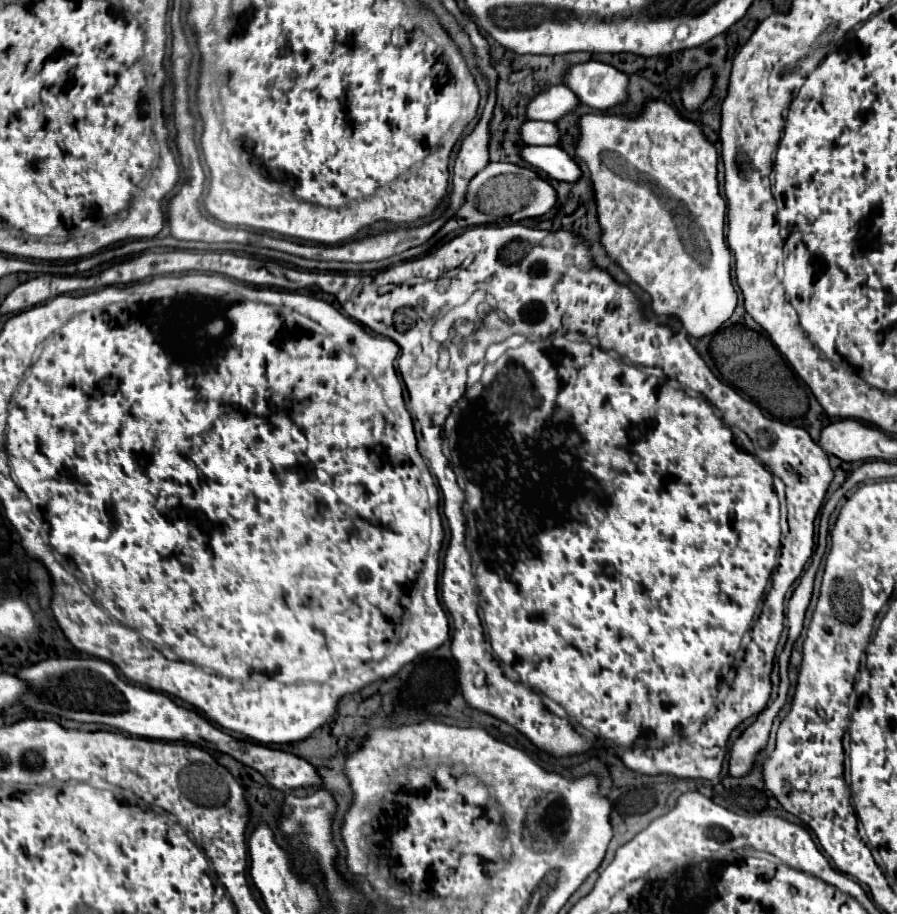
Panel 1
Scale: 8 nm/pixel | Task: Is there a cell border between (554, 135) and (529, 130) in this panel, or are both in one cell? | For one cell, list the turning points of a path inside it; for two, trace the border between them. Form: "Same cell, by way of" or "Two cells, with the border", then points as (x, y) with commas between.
Same cell, by way of (534, 135)

